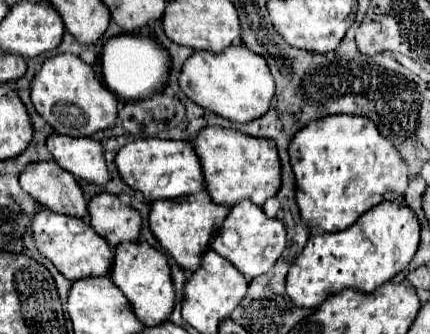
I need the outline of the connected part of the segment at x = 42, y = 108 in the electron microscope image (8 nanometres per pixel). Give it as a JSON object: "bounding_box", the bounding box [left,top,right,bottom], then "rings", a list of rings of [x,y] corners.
{"bounding_box":[30,53,118,137],"rings":[[[62,53],[44,61],[42,69],[30,83],[30,97],[38,115],[56,131],[70,137],[90,137],[96,131],[116,125],[118,101],[116,97],[96,79],[94,69],[80,57]]]}

